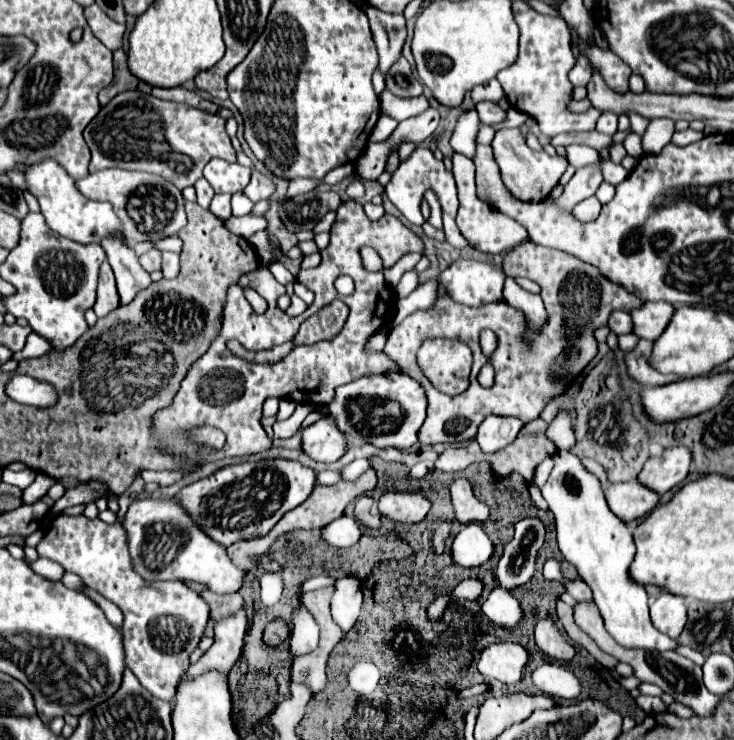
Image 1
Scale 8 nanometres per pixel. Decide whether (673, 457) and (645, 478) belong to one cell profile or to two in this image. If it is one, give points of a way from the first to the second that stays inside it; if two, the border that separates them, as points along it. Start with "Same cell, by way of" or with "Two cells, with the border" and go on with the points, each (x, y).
Same cell, by way of (662, 473)

